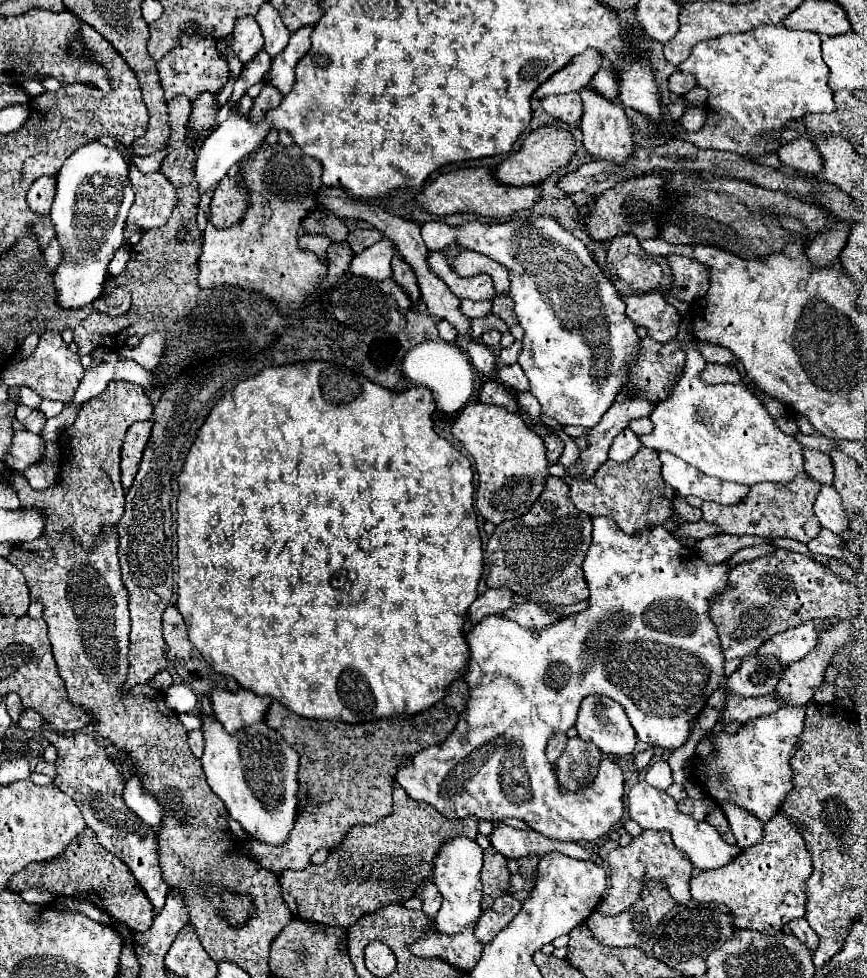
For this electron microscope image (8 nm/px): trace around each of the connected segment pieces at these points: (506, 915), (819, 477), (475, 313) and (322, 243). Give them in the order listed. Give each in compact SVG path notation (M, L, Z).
M501 896L499 900L495 900L495 904L483 912L483 916L479 918L479 924L475 926L475 936L477 940L487 946L491 944L491 940L503 930L509 926L509 922L519 914L521 910L521 902L515 900L513 896Z
M805 448L805 458L807 458L807 474L821 484L831 484L833 480L831 456L825 452Z
M463 300L461 302L461 312L467 316L467 318L481 318L481 316L487 316L493 308L493 300L479 300L479 302L473 302L473 300Z
M309 234L299 236L299 248L317 254L317 258L323 264L327 262L327 248L329 248L330 244L331 240L327 236L309 236Z

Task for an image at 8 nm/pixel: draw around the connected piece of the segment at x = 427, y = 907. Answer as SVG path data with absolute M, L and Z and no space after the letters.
M425 882L421 888L421 900L423 900L423 912L427 914L427 918L433 924L435 912L439 910L439 890L437 886L433 886L431 882Z

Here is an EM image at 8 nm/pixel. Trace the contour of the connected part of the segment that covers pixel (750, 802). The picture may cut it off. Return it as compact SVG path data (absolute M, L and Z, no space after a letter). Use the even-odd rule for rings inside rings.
M784 706L774 714L759 716L755 720L749 720L733 736L715 734L713 736L713 744L717 748L717 756L715 758L703 758L703 762L707 764L707 770L705 770L703 778L699 778L707 786L707 794L713 800L717 800L717 802L721 802L721 800L735 802L741 808L747 808L751 814L755 814L763 822L773 818L777 814L779 806L781 806L781 800L791 790L791 766L789 766L789 760L793 756L797 738L803 731L804 718L805 706Z

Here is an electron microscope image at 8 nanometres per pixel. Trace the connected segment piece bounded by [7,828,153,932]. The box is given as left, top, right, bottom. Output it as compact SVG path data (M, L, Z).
M85 828L77 836L75 844L71 844L71 848L67 848L67 852L59 860L51 860L51 864L29 864L27 868L11 876L7 888L17 894L29 888L39 888L47 890L55 898L65 896L91 902L99 910L107 912L113 920L125 924L131 932L143 932L153 922L153 908L147 896L143 896L139 884L135 884L129 868L117 856L107 852L89 828Z

